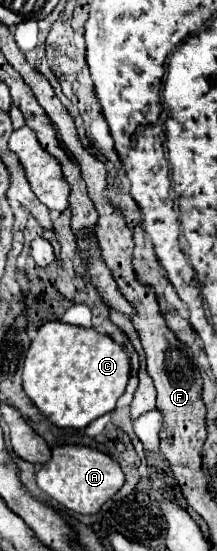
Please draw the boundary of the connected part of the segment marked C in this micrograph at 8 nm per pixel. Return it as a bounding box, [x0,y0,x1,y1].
[24,320,130,428]

